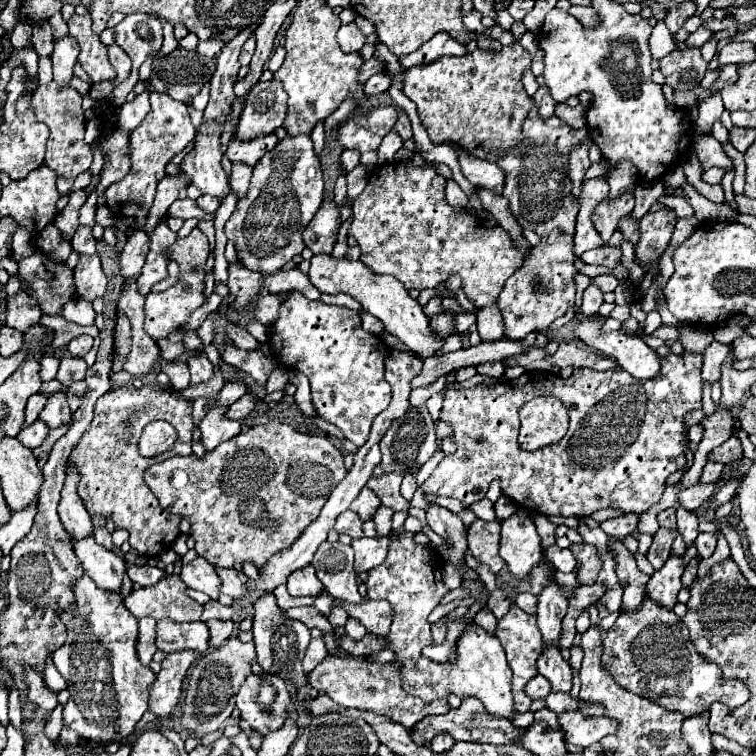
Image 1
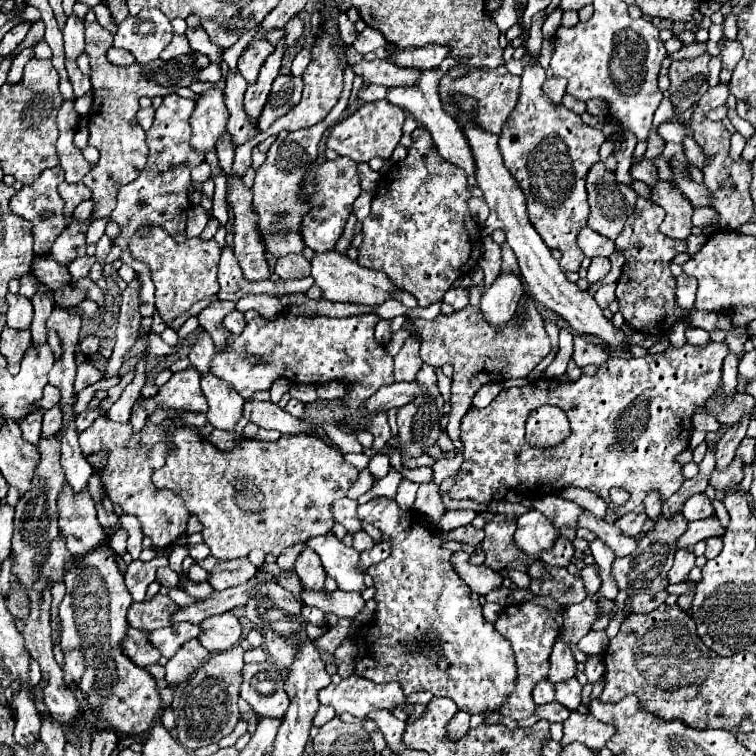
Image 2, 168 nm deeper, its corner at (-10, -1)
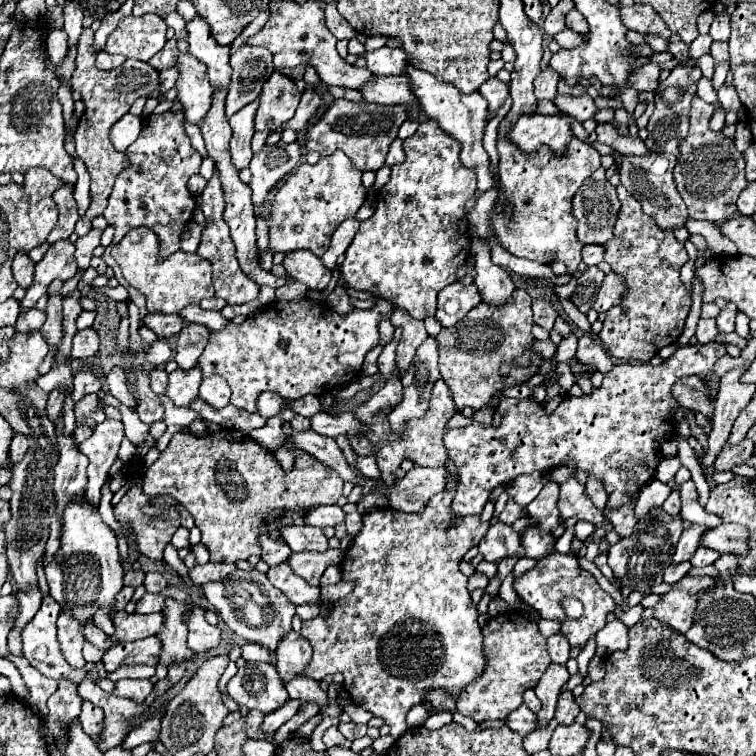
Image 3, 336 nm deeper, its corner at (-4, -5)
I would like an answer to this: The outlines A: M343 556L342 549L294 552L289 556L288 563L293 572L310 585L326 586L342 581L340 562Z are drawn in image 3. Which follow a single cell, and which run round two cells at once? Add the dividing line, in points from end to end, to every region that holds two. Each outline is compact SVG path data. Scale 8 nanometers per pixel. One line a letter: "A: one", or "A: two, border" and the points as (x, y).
A: two, border (339, 565), (332, 564), (321, 574), (319, 579), (320, 585)

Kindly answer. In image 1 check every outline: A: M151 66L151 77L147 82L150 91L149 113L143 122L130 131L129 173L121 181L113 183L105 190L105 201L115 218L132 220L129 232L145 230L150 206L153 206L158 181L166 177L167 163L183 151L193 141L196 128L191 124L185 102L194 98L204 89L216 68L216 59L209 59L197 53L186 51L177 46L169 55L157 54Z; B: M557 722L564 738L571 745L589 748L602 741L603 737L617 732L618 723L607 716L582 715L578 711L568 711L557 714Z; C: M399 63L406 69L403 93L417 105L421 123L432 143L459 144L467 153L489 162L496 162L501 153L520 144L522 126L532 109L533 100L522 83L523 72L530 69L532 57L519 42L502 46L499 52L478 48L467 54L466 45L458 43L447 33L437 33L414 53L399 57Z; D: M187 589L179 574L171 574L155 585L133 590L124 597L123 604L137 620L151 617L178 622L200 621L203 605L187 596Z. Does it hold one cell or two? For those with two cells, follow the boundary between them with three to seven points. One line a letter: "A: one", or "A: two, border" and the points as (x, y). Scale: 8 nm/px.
A: two, border (150, 92), (153, 90), (164, 92), (172, 98), (184, 102)
B: one
C: two, border (466, 54), (443, 55), (426, 64), (413, 65), (406, 70)
D: one

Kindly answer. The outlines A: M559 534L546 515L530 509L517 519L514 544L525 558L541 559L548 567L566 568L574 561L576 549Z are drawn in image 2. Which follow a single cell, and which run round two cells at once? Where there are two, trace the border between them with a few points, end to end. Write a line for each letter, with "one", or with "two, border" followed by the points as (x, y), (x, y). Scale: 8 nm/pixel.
A: two, border (559, 535), (554, 544), (549, 549), (543, 551), (538, 558)

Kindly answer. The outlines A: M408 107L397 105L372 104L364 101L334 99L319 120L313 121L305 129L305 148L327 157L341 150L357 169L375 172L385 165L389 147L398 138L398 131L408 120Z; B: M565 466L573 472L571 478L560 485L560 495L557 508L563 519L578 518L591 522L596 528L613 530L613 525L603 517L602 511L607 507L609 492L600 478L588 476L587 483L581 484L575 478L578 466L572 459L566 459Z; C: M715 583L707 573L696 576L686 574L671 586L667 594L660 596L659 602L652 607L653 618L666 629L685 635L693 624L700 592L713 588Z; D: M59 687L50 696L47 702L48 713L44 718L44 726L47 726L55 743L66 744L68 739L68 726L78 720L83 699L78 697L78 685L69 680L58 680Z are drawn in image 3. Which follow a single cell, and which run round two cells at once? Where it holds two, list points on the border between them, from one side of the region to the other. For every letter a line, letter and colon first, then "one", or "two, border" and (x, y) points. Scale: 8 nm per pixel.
A: one
B: two, border (586, 484), (586, 493), (592, 503), (601, 511)
C: one
D: one

